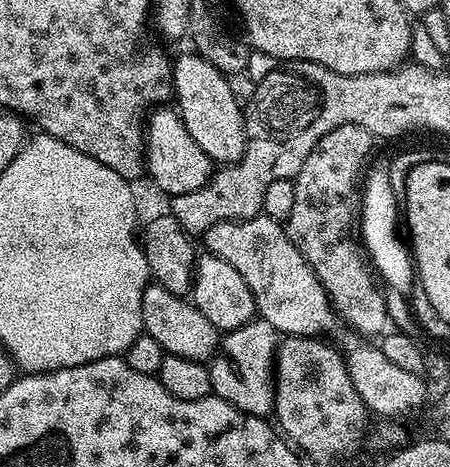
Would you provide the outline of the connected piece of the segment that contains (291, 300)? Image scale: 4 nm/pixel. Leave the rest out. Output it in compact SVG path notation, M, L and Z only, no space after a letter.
M265 214L256 215L251 220L225 220L209 228L204 233L205 240L205 251L209 255L224 258L224 262L233 266L240 278L248 282L255 313L283 337L326 338L329 332L337 330L340 317L334 310L330 296L320 278L316 278L304 254L292 246L285 227L279 221Z

